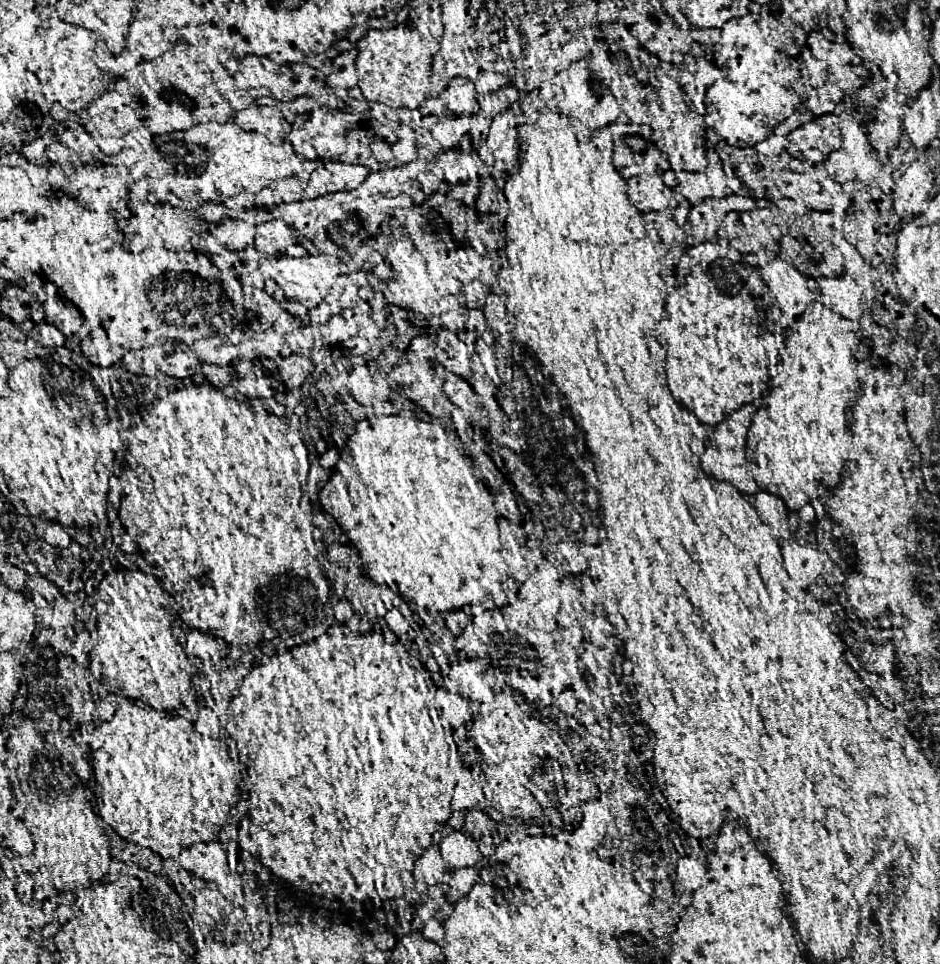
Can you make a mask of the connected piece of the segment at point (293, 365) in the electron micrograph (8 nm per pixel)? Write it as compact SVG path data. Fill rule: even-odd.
M300 355L282 357L278 359L278 365L280 365L280 375L286 387L300 387L310 371L310 361Z

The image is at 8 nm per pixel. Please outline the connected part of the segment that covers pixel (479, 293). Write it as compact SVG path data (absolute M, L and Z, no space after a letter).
M478 279L464 285L464 291L458 295L458 301L466 307L482 307L484 303L484 287Z

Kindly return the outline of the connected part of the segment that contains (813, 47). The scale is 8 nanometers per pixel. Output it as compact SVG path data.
M810 31L808 33L808 47L812 51L812 57L824 59L824 49L828 45L828 39L820 31Z

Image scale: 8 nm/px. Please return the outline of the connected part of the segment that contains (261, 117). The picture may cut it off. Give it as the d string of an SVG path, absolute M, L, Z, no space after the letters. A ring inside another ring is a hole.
M248 107L234 117L234 123L244 131L262 133L272 143L284 143L288 137L282 113L272 107Z

